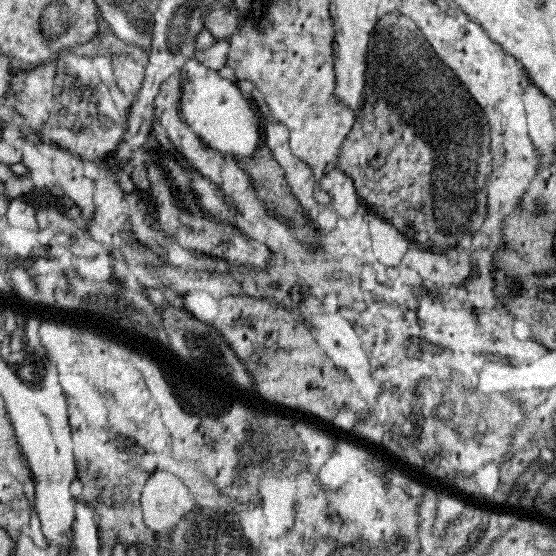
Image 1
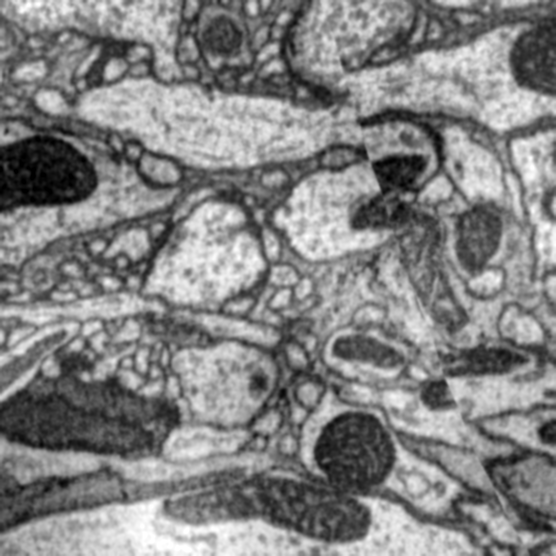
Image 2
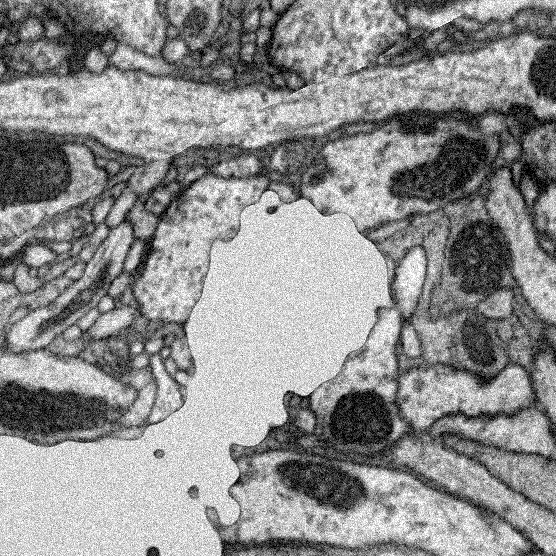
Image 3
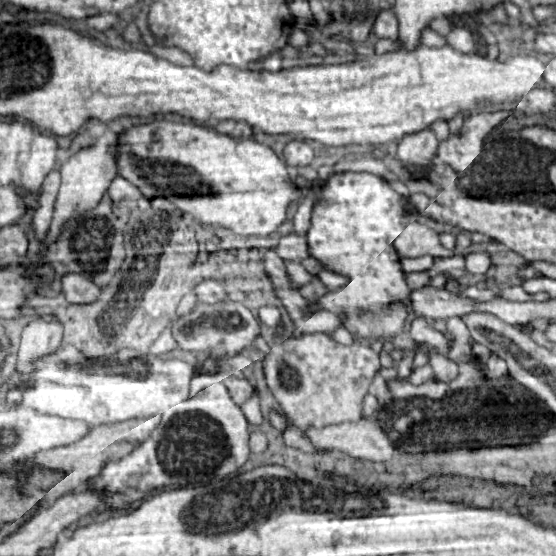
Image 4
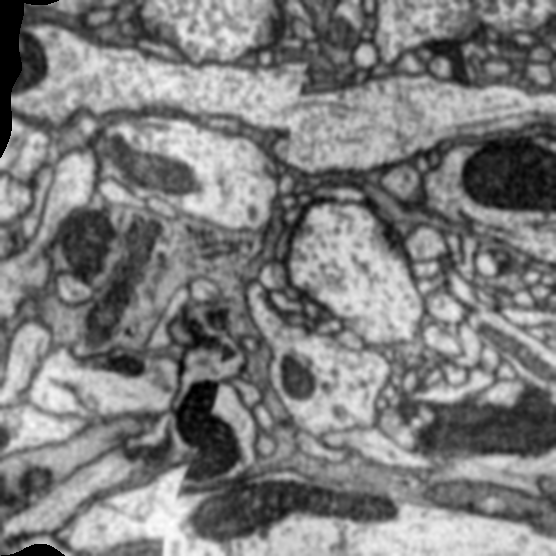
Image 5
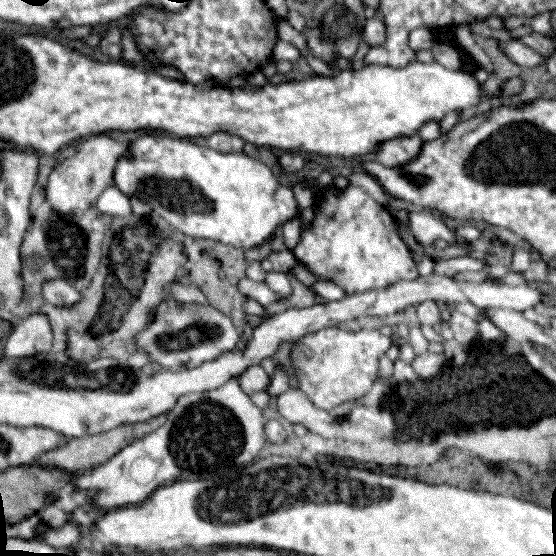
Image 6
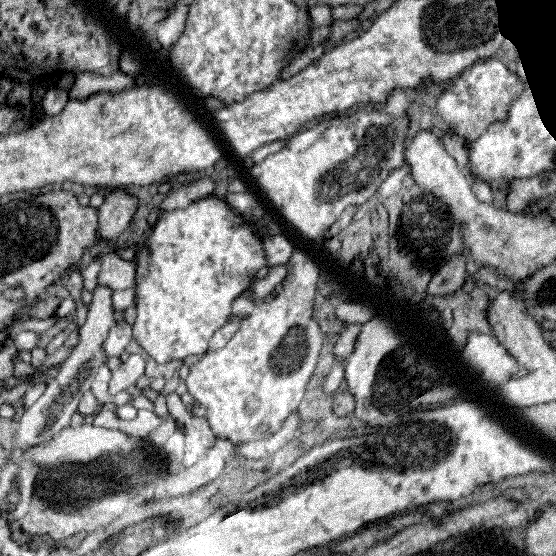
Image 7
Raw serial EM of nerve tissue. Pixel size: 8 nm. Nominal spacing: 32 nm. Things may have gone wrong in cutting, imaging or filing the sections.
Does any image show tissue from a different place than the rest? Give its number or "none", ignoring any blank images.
1

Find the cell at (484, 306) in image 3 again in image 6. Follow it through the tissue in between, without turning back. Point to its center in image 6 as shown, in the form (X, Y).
(58, 293)

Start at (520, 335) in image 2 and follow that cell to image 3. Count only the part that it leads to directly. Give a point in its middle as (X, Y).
(555, 396)

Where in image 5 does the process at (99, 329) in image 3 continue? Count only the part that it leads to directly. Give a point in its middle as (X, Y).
(446, 345)

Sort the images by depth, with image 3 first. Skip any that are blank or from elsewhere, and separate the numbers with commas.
3, 7, 5, 4, 2, 6

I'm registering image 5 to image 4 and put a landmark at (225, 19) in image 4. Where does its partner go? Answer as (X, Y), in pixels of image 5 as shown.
(216, 15)

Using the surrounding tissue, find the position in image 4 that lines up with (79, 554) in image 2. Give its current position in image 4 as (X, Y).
(468, 551)

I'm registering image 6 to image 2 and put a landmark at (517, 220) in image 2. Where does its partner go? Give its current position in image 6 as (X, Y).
(32, 235)

